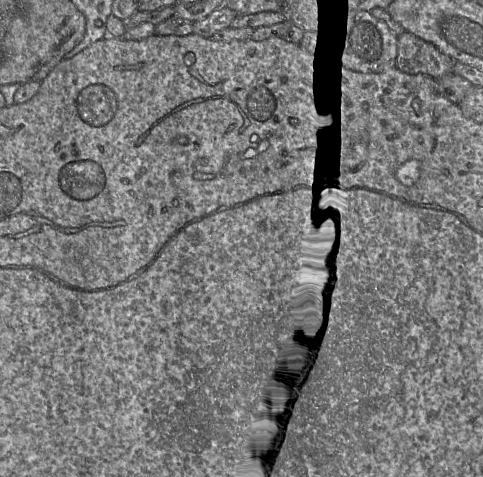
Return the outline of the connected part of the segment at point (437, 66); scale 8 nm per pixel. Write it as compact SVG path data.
M405 31L398 36L396 67L405 73L424 74L435 80L453 72L455 61L435 45Z

